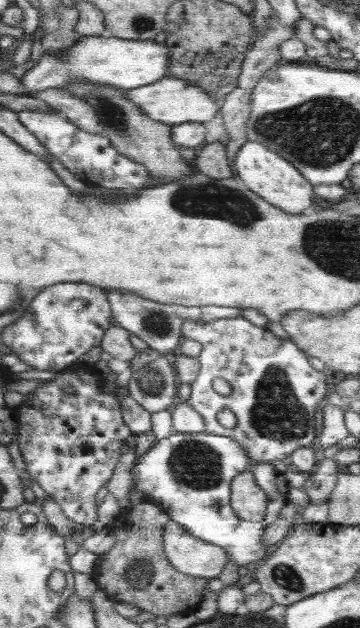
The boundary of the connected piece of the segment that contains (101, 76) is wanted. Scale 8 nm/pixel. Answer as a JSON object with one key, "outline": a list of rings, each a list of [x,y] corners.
{"outline":[[[107,34],[99,37],[83,37],[74,48],[63,52],[46,52],[20,79],[23,95],[26,92],[44,92],[52,88],[64,88],[75,81],[90,81],[98,85],[111,85],[131,90],[154,84],[168,75],[170,49],[152,40],[126,40]]]}

